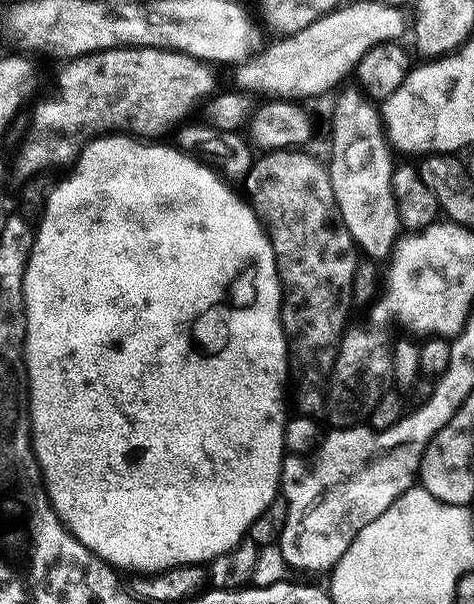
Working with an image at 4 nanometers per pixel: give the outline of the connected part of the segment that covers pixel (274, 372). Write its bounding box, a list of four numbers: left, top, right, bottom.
[22,132,290,574]

